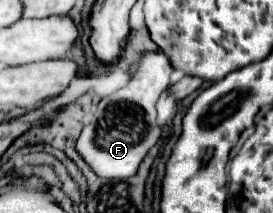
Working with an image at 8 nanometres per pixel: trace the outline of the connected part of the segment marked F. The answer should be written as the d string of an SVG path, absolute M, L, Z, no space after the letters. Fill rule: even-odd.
M148 52L140 60L132 82L98 104L94 118L82 128L76 144L76 150L98 176L124 180L138 172L140 162L162 134L160 126L156 124L156 102L160 94L170 88L170 74L172 64L162 52Z

